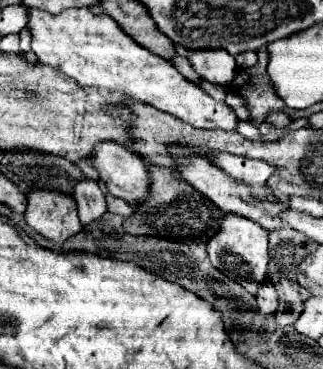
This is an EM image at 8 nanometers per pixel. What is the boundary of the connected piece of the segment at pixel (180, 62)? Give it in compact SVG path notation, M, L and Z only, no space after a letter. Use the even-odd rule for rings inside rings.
M176 54L174 56L174 60L172 60L172 64L178 68L178 72L184 76L184 78L188 78L190 82L194 82L194 84L200 84L202 82L202 78L194 72L194 68L190 66L190 62L182 56L182 54Z

